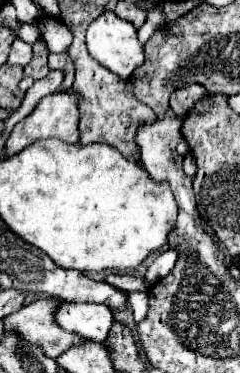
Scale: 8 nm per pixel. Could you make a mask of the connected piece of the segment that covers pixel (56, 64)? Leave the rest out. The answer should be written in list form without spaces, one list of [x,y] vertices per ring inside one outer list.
[[[49,54],[49,68],[59,68],[65,74],[61,88],[71,88],[73,84],[73,62],[67,54]]]

